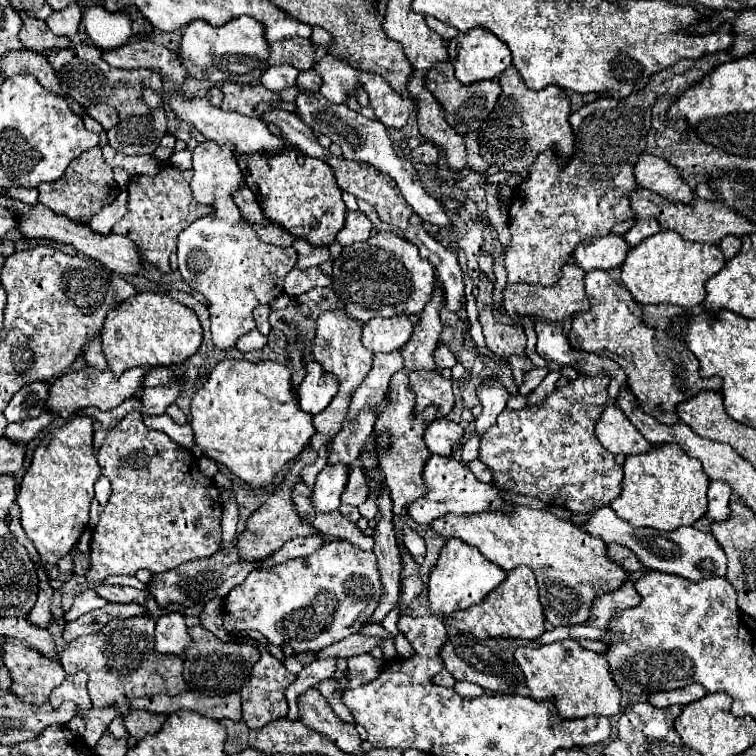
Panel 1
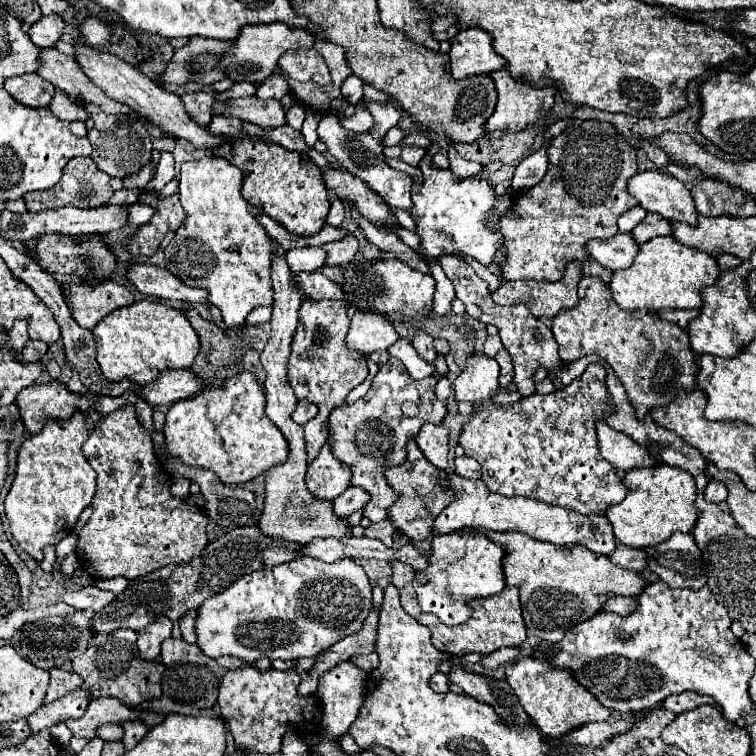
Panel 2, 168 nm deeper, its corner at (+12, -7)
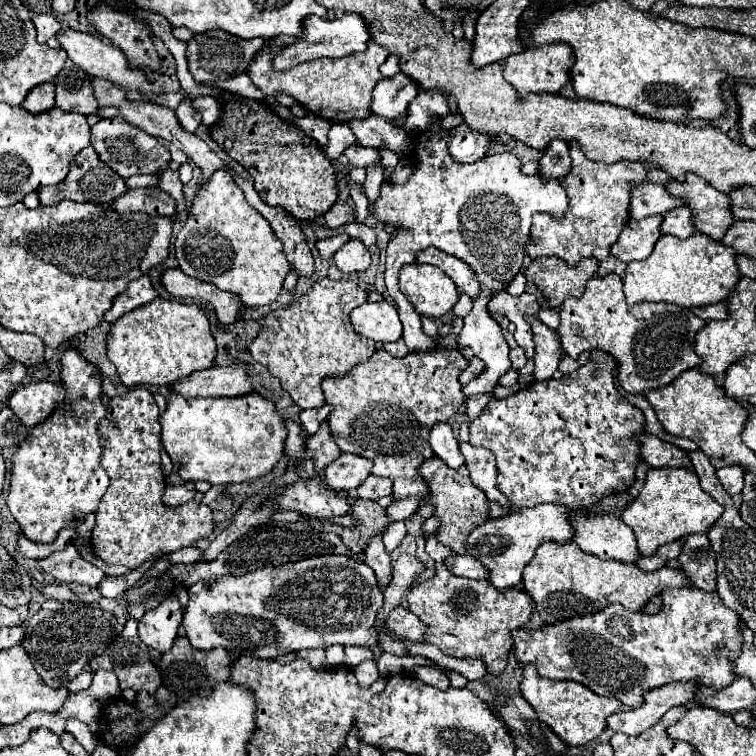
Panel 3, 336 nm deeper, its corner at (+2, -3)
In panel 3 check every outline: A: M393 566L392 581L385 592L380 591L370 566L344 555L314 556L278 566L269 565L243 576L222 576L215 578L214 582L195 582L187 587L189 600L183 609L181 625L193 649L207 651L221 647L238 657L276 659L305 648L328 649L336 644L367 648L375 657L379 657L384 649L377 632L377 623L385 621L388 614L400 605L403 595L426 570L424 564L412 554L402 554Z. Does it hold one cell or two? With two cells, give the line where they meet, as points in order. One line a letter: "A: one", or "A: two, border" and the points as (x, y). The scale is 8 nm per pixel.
A: two, border (383, 592), (383, 602), (375, 617), (377, 622)

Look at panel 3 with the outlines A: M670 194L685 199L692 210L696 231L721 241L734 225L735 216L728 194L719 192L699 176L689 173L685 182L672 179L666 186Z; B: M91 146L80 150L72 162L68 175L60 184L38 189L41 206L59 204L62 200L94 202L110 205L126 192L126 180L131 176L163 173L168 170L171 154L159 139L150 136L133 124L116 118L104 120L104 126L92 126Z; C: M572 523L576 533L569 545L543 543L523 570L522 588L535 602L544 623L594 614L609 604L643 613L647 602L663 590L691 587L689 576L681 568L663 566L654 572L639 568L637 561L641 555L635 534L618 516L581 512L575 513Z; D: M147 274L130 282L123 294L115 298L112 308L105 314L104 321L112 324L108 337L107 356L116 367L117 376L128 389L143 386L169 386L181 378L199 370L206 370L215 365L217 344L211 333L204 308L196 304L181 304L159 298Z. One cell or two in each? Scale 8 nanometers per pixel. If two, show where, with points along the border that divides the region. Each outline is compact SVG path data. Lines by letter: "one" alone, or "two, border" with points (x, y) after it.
A: one
B: two, border (91, 144), (97, 156), (119, 177), (125, 180)
C: two, border (573, 541), (584, 551), (597, 555), (602, 559), (614, 559), (636, 564)
D: two, border (157, 297), (127, 311), (112, 324)

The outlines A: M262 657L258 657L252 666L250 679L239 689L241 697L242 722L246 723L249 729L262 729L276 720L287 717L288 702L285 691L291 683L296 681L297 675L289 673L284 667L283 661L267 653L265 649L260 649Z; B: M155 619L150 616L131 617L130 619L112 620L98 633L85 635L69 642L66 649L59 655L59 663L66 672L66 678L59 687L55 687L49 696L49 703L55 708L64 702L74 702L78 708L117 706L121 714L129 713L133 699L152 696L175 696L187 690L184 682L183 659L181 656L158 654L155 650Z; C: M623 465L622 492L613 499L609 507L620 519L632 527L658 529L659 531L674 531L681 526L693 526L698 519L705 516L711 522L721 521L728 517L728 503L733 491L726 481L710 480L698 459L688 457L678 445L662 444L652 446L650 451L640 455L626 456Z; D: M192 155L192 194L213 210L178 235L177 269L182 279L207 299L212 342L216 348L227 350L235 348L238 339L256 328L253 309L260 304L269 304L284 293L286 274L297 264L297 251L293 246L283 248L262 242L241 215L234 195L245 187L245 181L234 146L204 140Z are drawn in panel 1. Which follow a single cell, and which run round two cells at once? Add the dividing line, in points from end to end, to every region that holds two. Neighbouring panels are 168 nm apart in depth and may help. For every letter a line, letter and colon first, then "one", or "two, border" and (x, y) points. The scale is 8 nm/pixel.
A: one
B: two, border (66, 674), (82, 670), (88, 676), (86, 690), (93, 705)
C: two, border (711, 481), (708, 483), (706, 491), (707, 506), (705, 515)
D: one

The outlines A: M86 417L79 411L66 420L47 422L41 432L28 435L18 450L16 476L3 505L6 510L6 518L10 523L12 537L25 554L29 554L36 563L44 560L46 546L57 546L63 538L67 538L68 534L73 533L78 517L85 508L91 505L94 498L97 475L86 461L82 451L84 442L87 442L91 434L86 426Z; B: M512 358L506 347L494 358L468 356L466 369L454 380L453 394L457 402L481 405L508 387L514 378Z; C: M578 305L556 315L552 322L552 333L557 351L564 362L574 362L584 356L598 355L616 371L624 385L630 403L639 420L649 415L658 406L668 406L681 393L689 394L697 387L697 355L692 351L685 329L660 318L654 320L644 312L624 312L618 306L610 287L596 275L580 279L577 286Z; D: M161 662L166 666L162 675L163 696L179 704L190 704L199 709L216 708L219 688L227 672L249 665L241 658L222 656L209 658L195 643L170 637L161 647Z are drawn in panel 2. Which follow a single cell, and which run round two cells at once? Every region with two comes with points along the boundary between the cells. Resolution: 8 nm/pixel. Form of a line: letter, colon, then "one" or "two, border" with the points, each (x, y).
A: one
B: two, border (495, 358), (499, 369), (497, 382), (501, 389)
C: one
D: one

